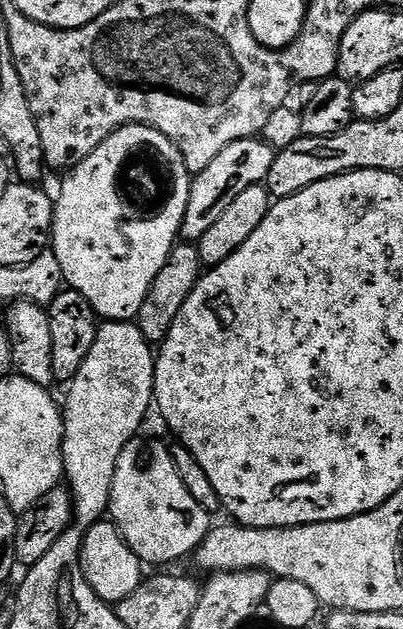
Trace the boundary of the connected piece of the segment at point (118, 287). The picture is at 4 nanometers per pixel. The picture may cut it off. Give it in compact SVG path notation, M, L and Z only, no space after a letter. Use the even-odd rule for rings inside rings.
M129 124L128 126L124 126L123 128L117 128L116 131L114 131L114 133L108 137L108 139L106 139L104 142L100 142L100 146L96 146L96 150L92 150L92 154L88 154L88 158L84 158L84 162L80 162L79 164L77 164L77 166L75 166L75 168L69 169L67 176L70 176L70 177L68 177L67 180L63 182L62 189L59 190L58 196L56 192L56 203L54 205L54 234L52 237L52 249L54 251L54 254L56 256L58 263L60 264L60 268L63 270L63 278L65 280L65 283L64 283L65 287L75 292L79 292L81 296L83 296L84 298L88 298L88 302L92 306L92 310L94 311L95 316L101 318L103 321L107 321L107 320L133 321L135 317L137 317L138 311L140 310L140 306L144 306L144 298L148 298L148 290L152 286L152 282L156 282L156 274L160 274L160 266L164 266L164 262L168 262L168 254L170 253L170 251L174 249L174 245L176 241L179 239L179 236L182 230L182 219L184 218L184 210L186 209L186 193L190 191L190 181L192 179L191 173L188 170L188 166L184 162L184 158L180 154L180 150L178 149L178 147L176 147L176 145L174 145L173 142L171 142L167 136L165 136L164 134L160 134L160 130L156 130L155 128L153 128L152 126L148 126L147 124ZM137 148L143 148L143 150L146 151L143 153L153 154L155 157L157 157L157 159L161 161L161 163L165 165L165 167L168 169L169 175L172 177L173 183L174 183L174 180L176 183L178 183L178 188L180 190L180 192L171 191L169 195L167 195L166 203L163 204L161 208L157 209L157 211L155 211L153 215L151 215L151 216L154 216L151 218L151 220L137 220L136 217L130 216L129 210L126 209L127 201L124 199L123 193L120 191L120 177L122 175L122 167L126 165L127 160L131 159L131 157L133 157L135 153L137 153L137 152L134 152L137 150Z

